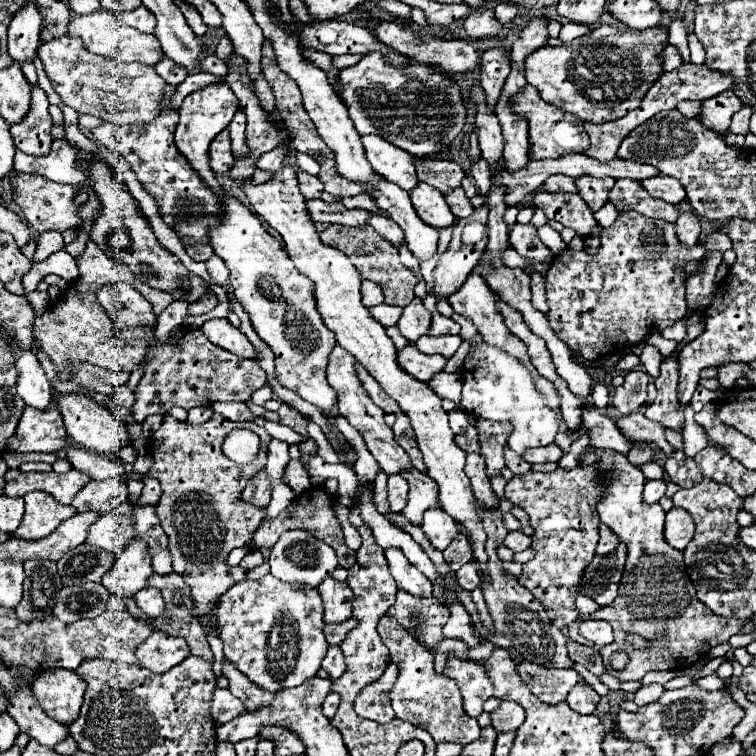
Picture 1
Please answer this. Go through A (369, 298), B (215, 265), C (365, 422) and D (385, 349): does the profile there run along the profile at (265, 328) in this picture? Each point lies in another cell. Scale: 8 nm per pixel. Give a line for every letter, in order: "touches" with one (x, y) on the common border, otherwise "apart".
A: apart
B: touches (226, 267)
C: touches (328, 380)
D: touches (313, 293)

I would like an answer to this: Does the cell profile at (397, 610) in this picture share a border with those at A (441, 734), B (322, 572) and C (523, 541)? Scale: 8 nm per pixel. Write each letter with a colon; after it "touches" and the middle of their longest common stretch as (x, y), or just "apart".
A: touches (409, 632)
B: apart
C: apart

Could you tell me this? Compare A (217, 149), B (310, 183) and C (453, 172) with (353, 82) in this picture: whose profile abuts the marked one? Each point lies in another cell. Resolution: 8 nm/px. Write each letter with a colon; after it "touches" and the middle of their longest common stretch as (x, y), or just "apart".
A: apart
B: apart
C: touches (422, 156)

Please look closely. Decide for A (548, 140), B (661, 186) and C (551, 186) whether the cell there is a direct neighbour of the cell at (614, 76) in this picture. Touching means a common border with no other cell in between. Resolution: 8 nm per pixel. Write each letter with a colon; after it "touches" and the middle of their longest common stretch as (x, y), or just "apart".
A: touches (553, 105)
B: apart
C: apart

